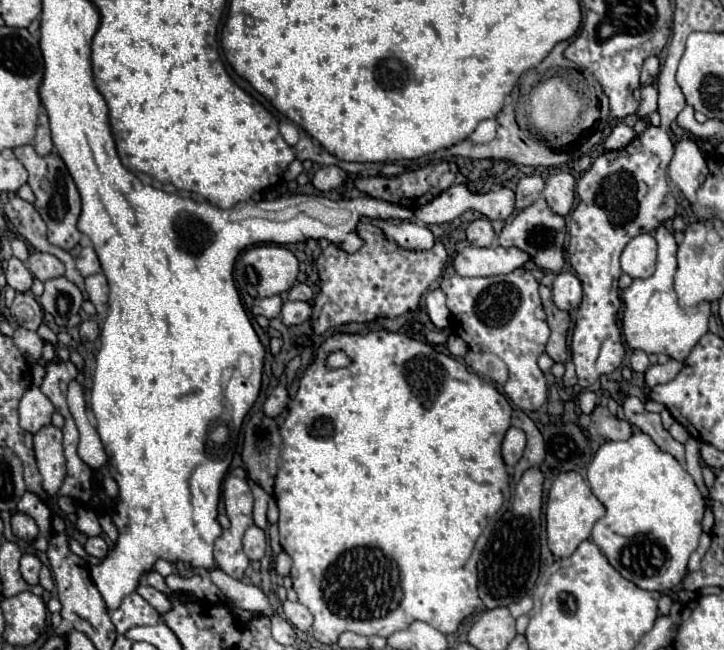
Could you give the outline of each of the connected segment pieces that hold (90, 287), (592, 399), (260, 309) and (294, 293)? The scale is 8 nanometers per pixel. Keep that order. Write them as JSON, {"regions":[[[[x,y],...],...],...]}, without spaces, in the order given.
{"regions":[[[[97,273],[97,275],[85,277],[85,293],[87,293],[89,301],[95,305],[97,313],[101,317],[105,317],[107,315],[107,297],[109,297],[109,287],[107,287],[105,275]]],[[[583,391],[579,397],[579,407],[585,415],[591,415],[597,407],[597,395],[593,391]]],[[[279,295],[265,297],[265,299],[255,299],[253,305],[251,305],[251,313],[253,313],[255,317],[263,315],[263,317],[271,319],[271,317],[277,317],[277,315],[279,315],[281,305],[283,305],[283,301],[281,301]]],[[[295,283],[295,285],[289,289],[287,299],[291,299],[291,301],[311,301],[311,299],[313,299],[313,291],[311,291],[309,285],[305,285],[305,283]]]]}

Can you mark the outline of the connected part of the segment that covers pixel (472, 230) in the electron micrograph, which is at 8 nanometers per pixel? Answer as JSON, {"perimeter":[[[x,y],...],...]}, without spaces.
{"perimeter":[[[477,219],[467,227],[467,239],[475,247],[491,247],[495,233],[487,219]]]}

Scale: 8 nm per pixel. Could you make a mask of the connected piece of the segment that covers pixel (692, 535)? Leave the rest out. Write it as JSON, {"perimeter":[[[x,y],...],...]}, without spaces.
{"perimeter":[[[635,433],[627,441],[609,441],[601,445],[587,469],[587,481],[593,495],[603,501],[607,509],[605,517],[595,523],[591,541],[601,549],[611,567],[619,571],[627,581],[645,591],[665,593],[677,587],[687,573],[691,551],[699,545],[701,519],[705,511],[703,495],[697,491],[693,477],[679,465],[679,461],[671,453],[661,451],[649,435]]]}

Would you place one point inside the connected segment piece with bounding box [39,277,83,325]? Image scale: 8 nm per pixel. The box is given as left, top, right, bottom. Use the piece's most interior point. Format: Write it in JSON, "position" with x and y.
{"position":[59,286]}

